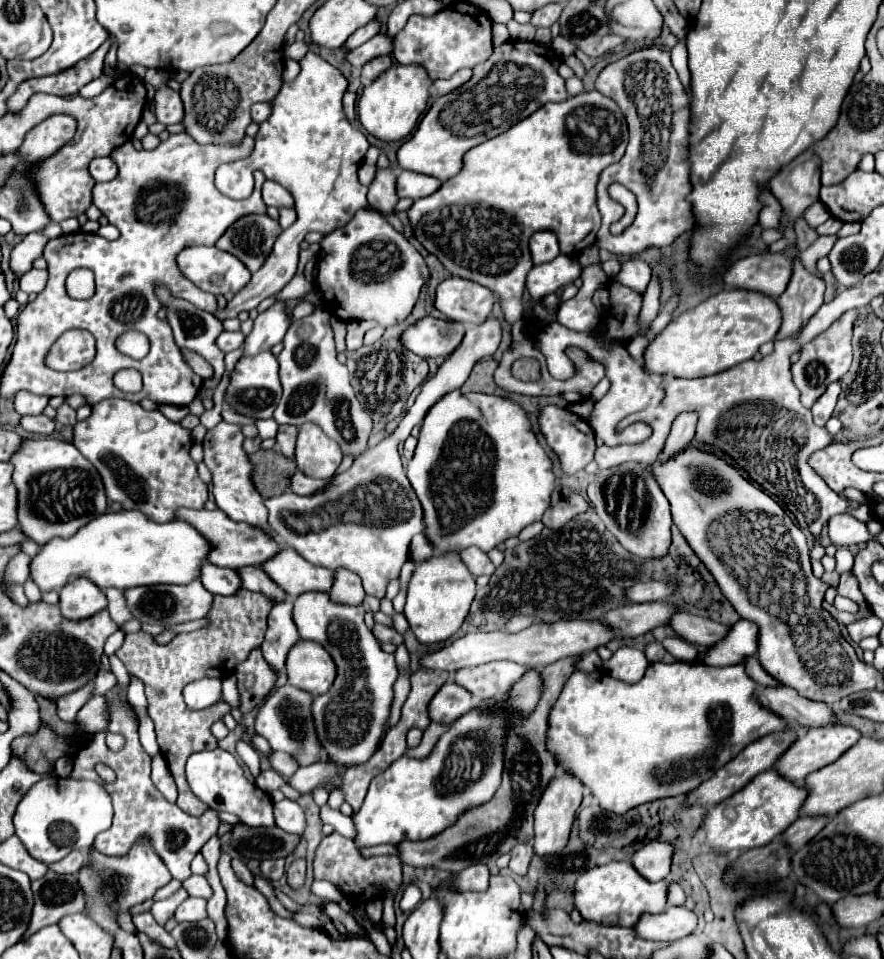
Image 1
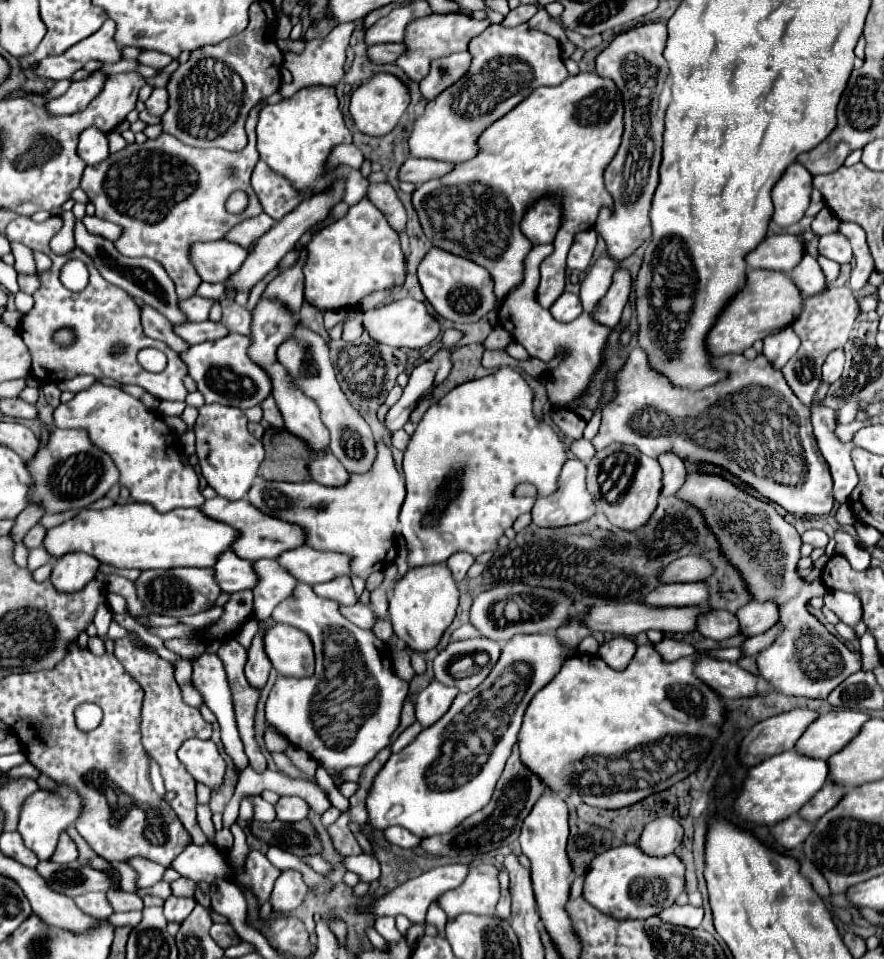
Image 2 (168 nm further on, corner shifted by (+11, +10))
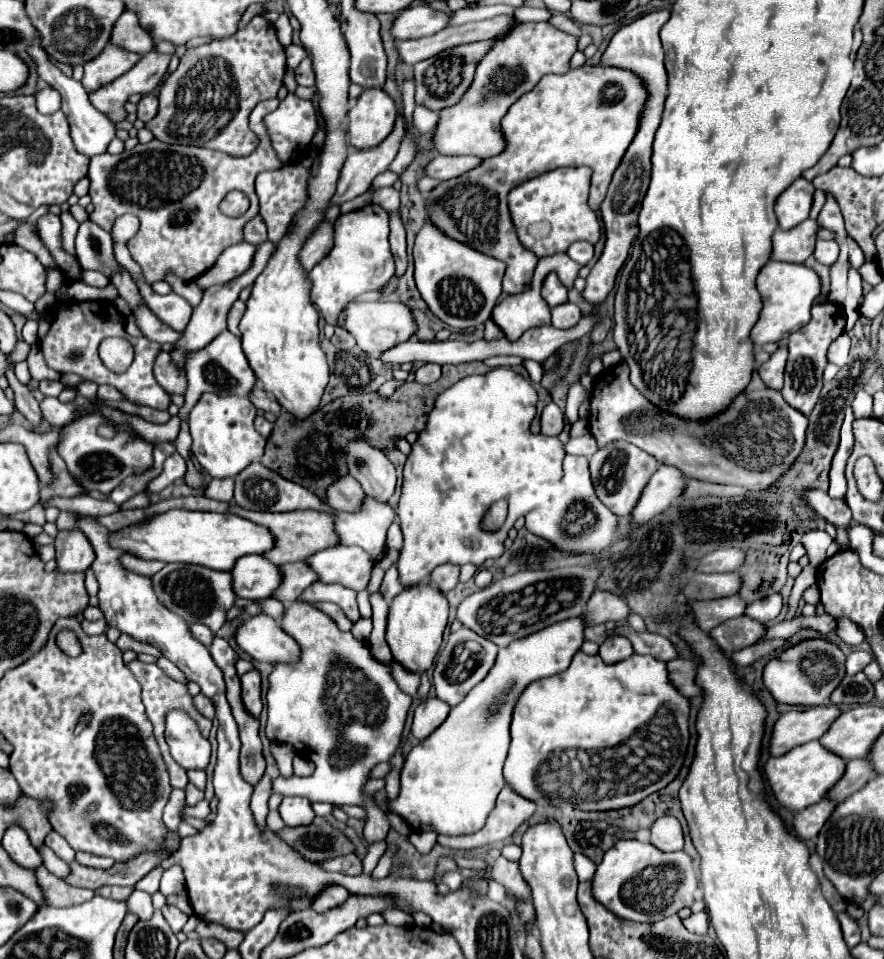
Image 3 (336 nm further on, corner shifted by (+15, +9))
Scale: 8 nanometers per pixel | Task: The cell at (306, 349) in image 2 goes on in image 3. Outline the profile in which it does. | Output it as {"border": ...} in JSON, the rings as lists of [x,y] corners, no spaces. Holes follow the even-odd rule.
{"border":[[[354,438],[346,444],[346,464],[368,496],[382,502],[390,500],[396,488],[396,470],[382,450],[362,438]]]}

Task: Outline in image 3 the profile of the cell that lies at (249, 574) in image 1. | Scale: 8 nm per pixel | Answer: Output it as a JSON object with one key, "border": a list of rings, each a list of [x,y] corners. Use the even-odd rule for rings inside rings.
{"border":[[[294,562],[294,564],[280,566],[280,576],[282,576],[280,586],[272,592],[272,598],[276,598],[282,604],[298,600],[302,590],[308,588],[308,584],[318,580],[318,576],[304,562]]]}

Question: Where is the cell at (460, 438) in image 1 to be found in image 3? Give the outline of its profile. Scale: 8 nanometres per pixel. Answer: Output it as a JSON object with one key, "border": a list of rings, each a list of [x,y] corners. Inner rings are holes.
{"border":[[[496,368],[482,376],[466,376],[438,396],[426,428],[420,432],[416,444],[412,444],[412,452],[404,464],[404,482],[398,504],[404,548],[396,564],[402,586],[408,588],[420,584],[436,566],[446,562],[460,566],[472,562],[474,566],[482,566],[486,558],[500,558],[504,552],[504,540],[514,522],[528,510],[552,498],[552,490],[562,480],[562,460],[566,452],[556,436],[530,432],[536,402],[538,396],[532,384],[510,368]],[[500,498],[508,500],[508,518],[496,532],[486,532],[482,520],[490,506]]]}

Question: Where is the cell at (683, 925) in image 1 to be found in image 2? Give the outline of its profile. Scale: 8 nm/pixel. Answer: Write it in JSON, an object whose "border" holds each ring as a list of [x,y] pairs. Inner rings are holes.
{"border":[[[684,905],[684,907],[668,907],[660,913],[660,919],[664,919],[664,923],[672,923],[672,925],[682,925],[682,927],[700,927],[702,919],[704,919],[704,909],[702,907],[692,907],[692,905]]]}

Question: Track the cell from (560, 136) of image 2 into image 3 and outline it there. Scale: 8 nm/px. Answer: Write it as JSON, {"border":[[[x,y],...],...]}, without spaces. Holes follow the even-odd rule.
{"border":[[[582,66],[568,70],[562,76],[544,76],[536,88],[514,102],[502,118],[506,148],[500,154],[482,160],[470,172],[440,182],[428,192],[428,220],[448,238],[502,260],[506,264],[502,280],[502,290],[506,294],[528,290],[536,256],[528,252],[516,236],[506,200],[508,192],[548,170],[588,166],[592,168],[588,206],[598,210],[610,178],[636,134],[644,100],[646,94],[642,92],[640,80],[632,72],[620,68]]]}

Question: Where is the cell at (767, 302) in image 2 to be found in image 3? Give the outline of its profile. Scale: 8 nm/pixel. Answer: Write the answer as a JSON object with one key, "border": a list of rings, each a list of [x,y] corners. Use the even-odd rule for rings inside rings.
{"border":[[[770,260],[760,270],[756,288],[762,296],[762,310],[758,322],[750,332],[750,340],[756,348],[760,348],[766,342],[782,342],[790,332],[802,328],[810,320],[810,308],[814,300],[820,296],[820,278],[814,270],[802,264]]]}

